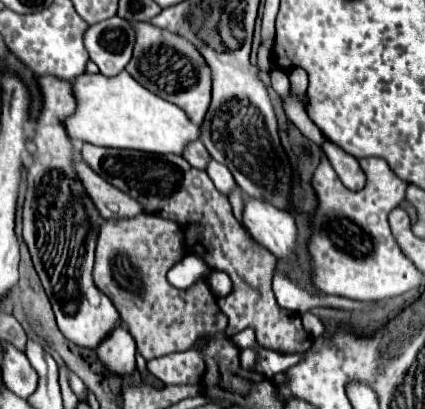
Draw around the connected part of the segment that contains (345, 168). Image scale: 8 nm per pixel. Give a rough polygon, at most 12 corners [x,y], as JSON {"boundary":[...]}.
{"boundary":[[331,141],[325,151],[331,167],[351,191],[365,187],[359,161]]}

